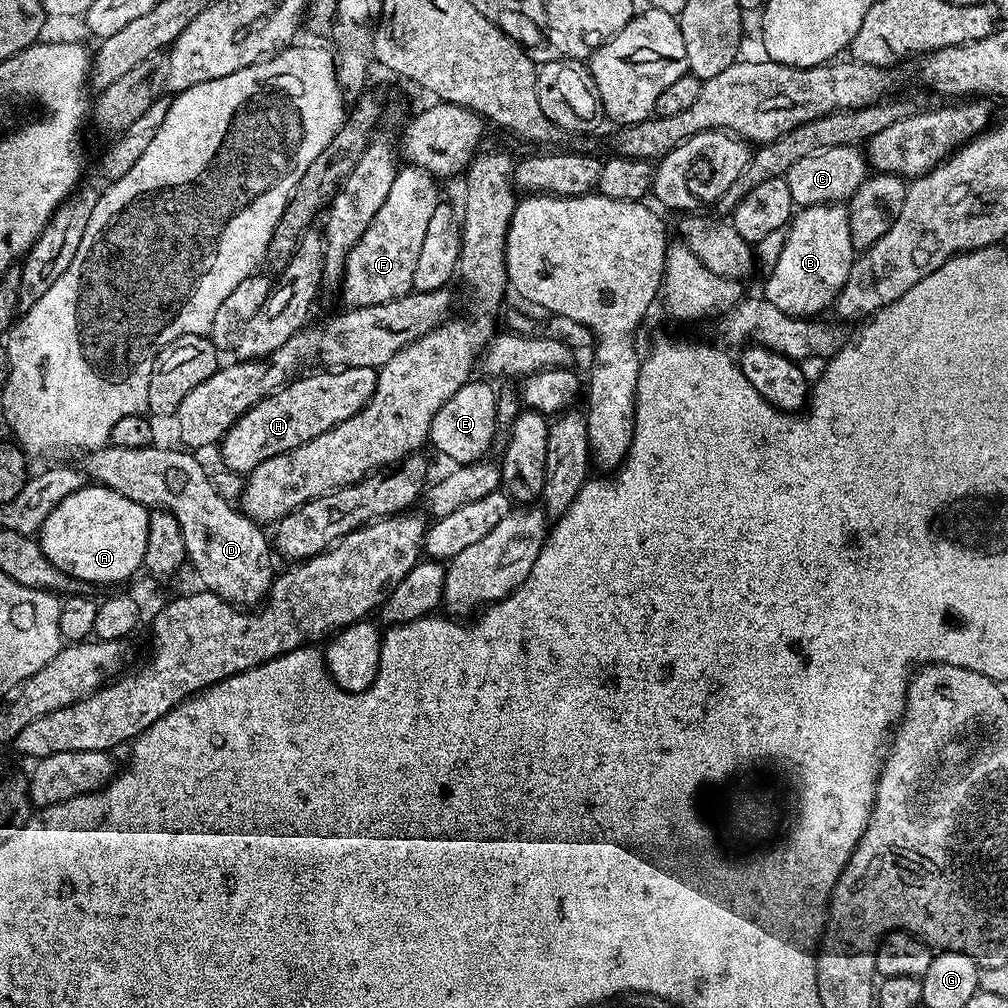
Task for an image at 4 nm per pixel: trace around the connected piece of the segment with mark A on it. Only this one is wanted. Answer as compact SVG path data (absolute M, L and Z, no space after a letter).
M95 482L89 483L83 488L79 488L74 494L70 494L66 498L62 498L62 502L58 502L58 506L54 506L54 510L50 510L50 514L46 514L46 522L42 522L38 539L42 554L54 566L58 566L58 570L62 570L67 576L72 576L81 585L84 584L116 584L112 586L120 586L123 580L128 580L137 571L138 573L144 567L144 555L146 554L146 530L148 529L148 513L149 509L143 504L134 502L130 498L126 498L122 494L118 494L114 490L104 487L103 484Z

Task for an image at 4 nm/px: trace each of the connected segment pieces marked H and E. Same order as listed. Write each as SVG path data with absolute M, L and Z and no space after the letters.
M358 366L316 371L324 372L293 379L265 400L258 401L233 422L218 445L220 456L230 471L247 474L266 462L266 458L294 450L302 446L302 442L310 442L310 438L318 438L318 434L362 411L376 389L375 368Z
M473 378L463 384L458 394L451 396L434 414L430 433L431 447L436 447L444 456L449 456L456 466L475 464L492 448L492 435L496 433L497 389L492 389L483 379Z

